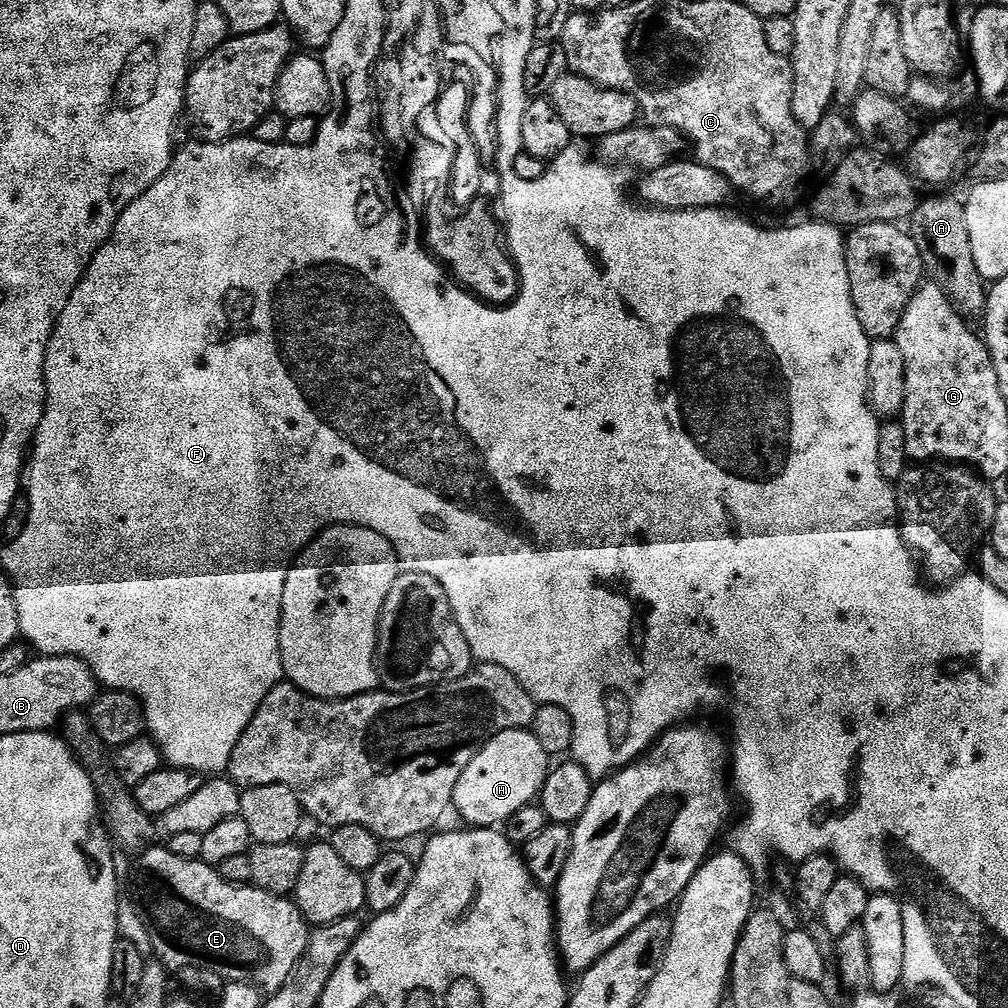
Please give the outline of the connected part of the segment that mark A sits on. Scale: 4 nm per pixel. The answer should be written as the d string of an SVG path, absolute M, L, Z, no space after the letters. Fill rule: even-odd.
M952 196L921 199L910 217L910 231L918 242L918 250L924 259L924 270L931 283L937 284L948 295L961 316L983 317L986 311L986 288L978 274L978 266L974 266L974 250L970 246L970 230L966 230L963 203Z

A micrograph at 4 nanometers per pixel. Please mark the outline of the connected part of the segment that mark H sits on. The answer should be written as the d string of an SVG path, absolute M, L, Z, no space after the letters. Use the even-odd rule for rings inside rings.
M506 730L498 734L462 770L458 786L454 790L454 812L474 828L502 826L522 806L533 803L544 788L544 780L550 771L550 757L542 750L542 742L531 730Z

